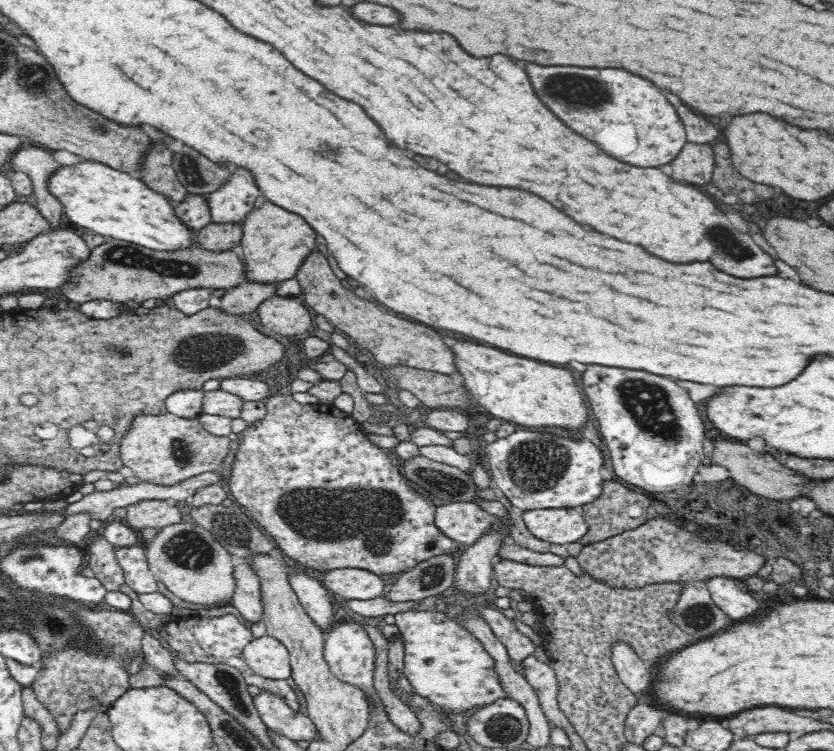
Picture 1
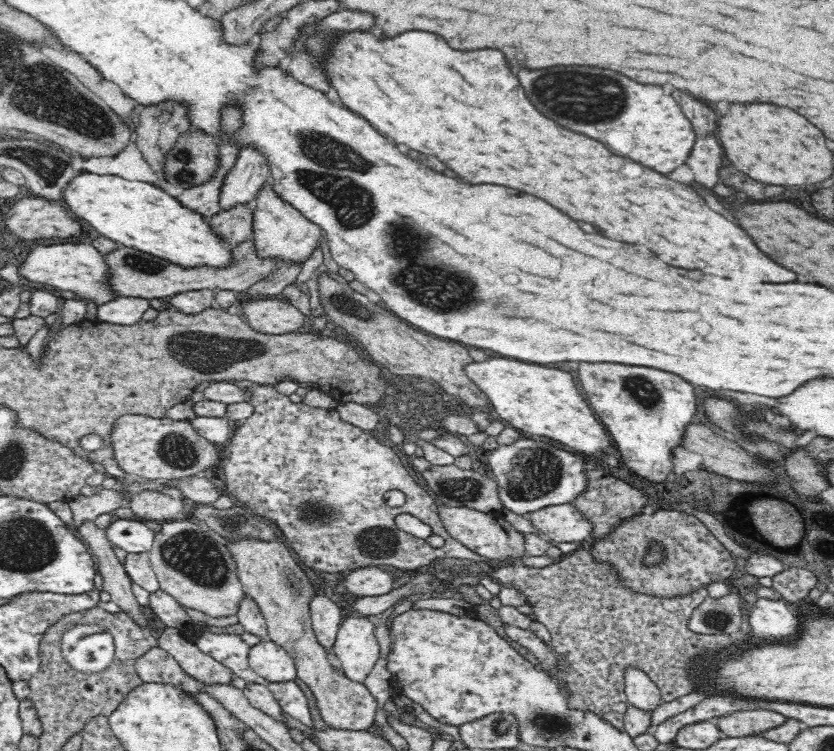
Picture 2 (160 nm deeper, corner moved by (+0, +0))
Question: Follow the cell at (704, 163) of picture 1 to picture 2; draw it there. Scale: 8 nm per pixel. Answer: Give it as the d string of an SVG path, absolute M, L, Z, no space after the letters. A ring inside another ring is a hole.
M712 134L698 138L686 164L692 168L696 182L713 188L718 182L718 172L722 166L722 148L718 140Z

